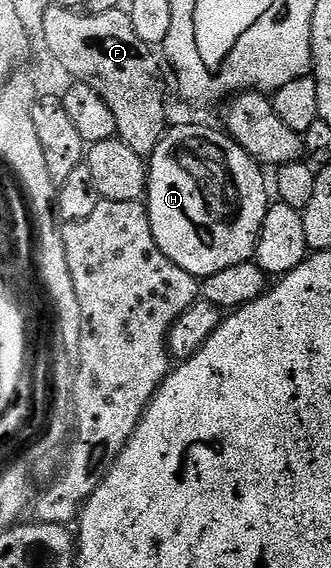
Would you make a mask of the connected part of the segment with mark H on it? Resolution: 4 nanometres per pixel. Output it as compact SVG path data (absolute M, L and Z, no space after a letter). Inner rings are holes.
M175 126L164 131L163 140L158 144L156 151L150 155L150 161L147 163L146 205L150 216L150 228L154 232L154 240L158 244L158 248L170 261L178 264L178 268L190 272L196 279L203 280L214 276L214 272L222 272L222 268L234 268L234 264L242 264L255 259L256 241L260 238L262 224L266 220L266 212L270 205L270 186L269 183L268 186L264 183L265 171L260 163L251 158L237 142L229 138L223 129L215 130L212 126Z

